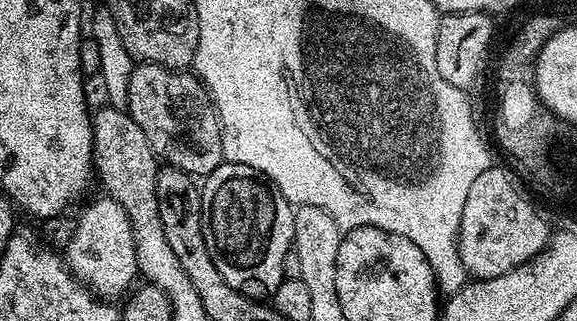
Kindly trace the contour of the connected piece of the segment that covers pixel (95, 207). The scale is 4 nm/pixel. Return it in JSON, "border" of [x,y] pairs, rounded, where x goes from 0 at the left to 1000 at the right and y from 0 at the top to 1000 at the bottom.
{"border":[[[173,617],[142,664],[120,745],[120,773],[109,782],[109,804],[153,903],[184,938],[196,938],[201,919],[215,922],[232,891],[231,866],[236,872],[241,857],[237,791],[220,664],[198,620]]]}

